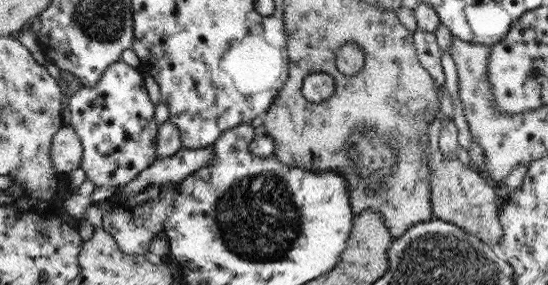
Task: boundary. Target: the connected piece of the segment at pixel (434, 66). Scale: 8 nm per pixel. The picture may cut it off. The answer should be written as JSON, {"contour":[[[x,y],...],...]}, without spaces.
{"contour":[[[421,28],[414,31],[416,52],[420,58],[420,63],[432,74],[438,83],[437,97],[442,99],[442,86],[445,84],[443,67],[441,66],[441,51],[435,32],[430,32]]]}

